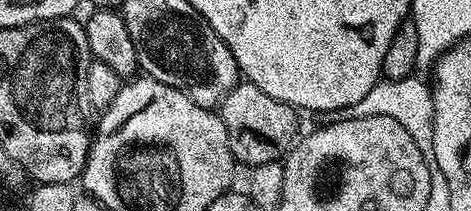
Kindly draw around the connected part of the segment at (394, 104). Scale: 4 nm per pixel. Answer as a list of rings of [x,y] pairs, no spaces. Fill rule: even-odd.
[[[419,75],[402,77],[388,81],[381,79],[373,87],[369,87],[367,94],[357,99],[349,107],[341,107],[333,111],[310,110],[311,125],[318,127],[320,125],[332,125],[341,123],[345,119],[365,119],[373,115],[385,115],[389,119],[397,119],[405,131],[409,131],[409,139],[417,143],[421,155],[428,159],[433,158],[433,103],[431,99],[431,86],[425,80],[422,81]]]

